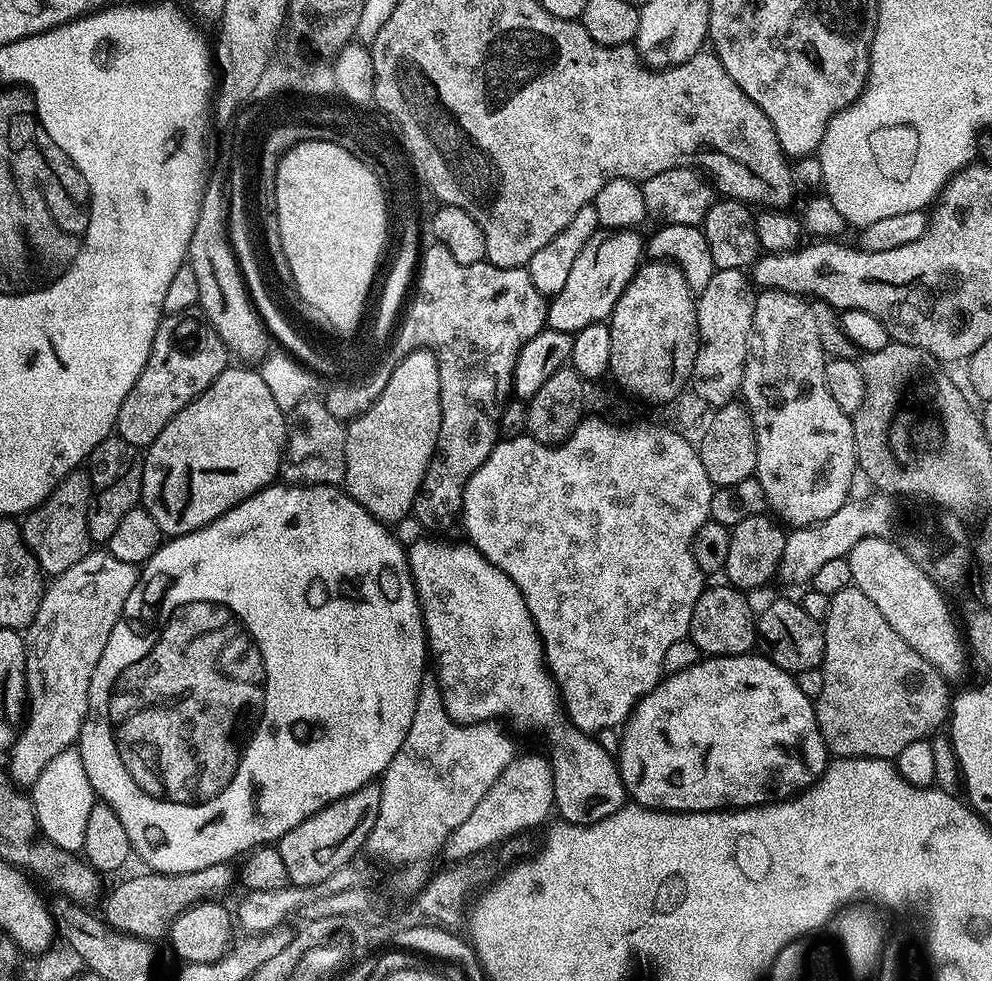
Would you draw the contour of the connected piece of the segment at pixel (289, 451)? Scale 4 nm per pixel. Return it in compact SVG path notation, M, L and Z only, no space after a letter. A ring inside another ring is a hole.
M309 398L298 402L294 410L286 413L286 423L288 434L284 442L284 458L280 465L283 483L306 486L343 485L348 437L345 421L334 418L334 414L326 410L323 399Z

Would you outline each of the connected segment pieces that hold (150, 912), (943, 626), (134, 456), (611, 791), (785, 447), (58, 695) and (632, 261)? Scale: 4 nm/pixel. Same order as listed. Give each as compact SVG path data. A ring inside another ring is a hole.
M231 863L215 864L206 866L206 870L194 870L186 874L166 874L165 872L154 872L144 870L141 876L132 876L129 880L124 880L108 896L108 901L104 904L103 919L108 927L128 933L129 936L142 937L144 940L159 942L165 939L166 933L171 929L172 924L181 916L187 908L194 904L203 904L205 902L216 902L232 888L232 880L237 879L238 872Z
M887 537L860 540L846 559L850 562L852 584L874 603L895 633L916 654L926 658L941 677L955 682L965 672L970 656L963 633L952 620L943 589L910 560L901 545L896 546Z
M119 434L107 436L86 461L86 471L92 483L92 501L88 504L88 533L93 545L107 545L108 539L122 522L122 514L141 503L142 470L144 458L141 449L126 442Z
M423 538L406 548L408 569L416 587L424 634L430 660L436 663L434 675L440 685L444 709L457 724L486 724L509 720L520 732L537 732L548 739L554 761L555 811L559 819L570 824L593 824L614 814L626 803L626 793L617 757L599 745L595 735L575 728L568 718L562 689L548 671L544 644L534 618L526 606L526 598L518 586L498 566L489 562L471 543L443 544L440 538Z
M769 288L757 295L750 355L740 387L743 403L756 427L754 479L762 486L769 509L793 529L817 524L842 507L850 499L852 475L858 472L852 417L834 402L834 398L830 398L830 390L826 390L826 355L819 341L816 313L808 303L807 299L792 292L780 292L777 288Z
M93 550L86 558L82 558L82 562L74 562L70 570L55 577L45 587L38 614L23 633L26 654L24 673L28 687L26 719L10 749L12 757L6 765L8 775L18 786L31 786L38 782L38 774L42 774L46 762L52 761L55 756L62 754L62 750L73 747L79 741L88 713L88 691L94 666L98 666L98 658L102 658L102 650L106 650L110 630L114 630L137 579L137 565L118 562L118 558L111 556L107 550Z
M631 228L608 230L592 236L590 242L582 246L582 254L578 254L578 258L574 258L574 266L570 266L566 286L551 297L547 327L575 334L586 326L599 324L611 317L618 298L622 298L626 286L636 277L636 270L646 256L645 237L640 237L638 233Z

